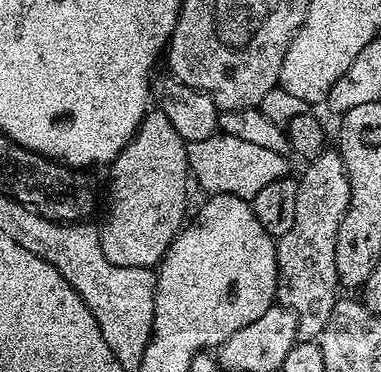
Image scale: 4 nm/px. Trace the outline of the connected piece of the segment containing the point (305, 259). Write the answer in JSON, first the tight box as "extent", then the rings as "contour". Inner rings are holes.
{"extent":[276,151,349,340],"contour":[[[326,151],[312,158],[299,173],[299,196],[295,203],[295,223],[287,235],[276,238],[277,301],[285,305],[297,320],[300,340],[320,338],[331,311],[339,299],[335,243],[340,221],[349,209],[348,171],[340,152]]]}

